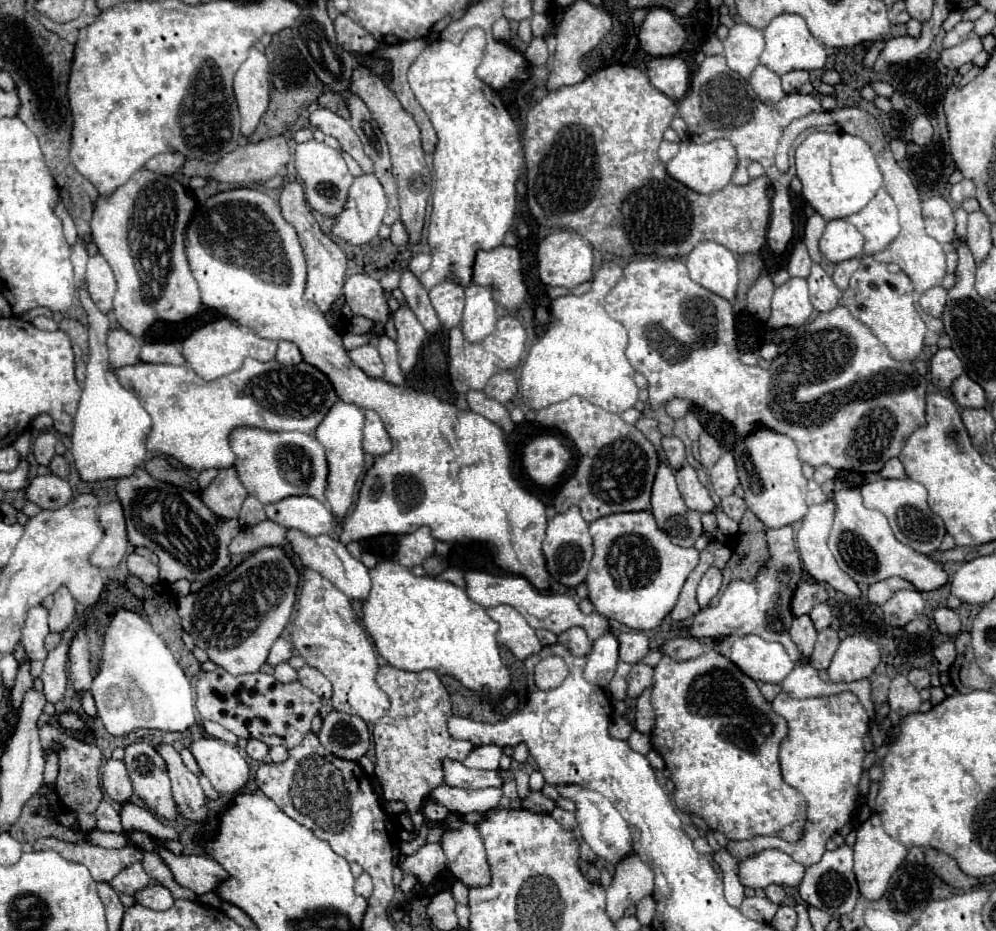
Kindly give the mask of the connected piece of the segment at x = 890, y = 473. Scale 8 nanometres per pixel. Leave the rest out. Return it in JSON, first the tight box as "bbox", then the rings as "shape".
{"bbox":[878,458,906,478],"shape":[[[892,458],[884,464],[884,468],[878,472],[882,478],[906,478],[904,464],[898,458]]]}

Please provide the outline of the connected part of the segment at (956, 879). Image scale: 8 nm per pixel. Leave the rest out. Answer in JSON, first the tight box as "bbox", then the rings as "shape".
{"bbox":[926,848,980,890],"shape":[[[928,848],[926,850],[926,864],[938,874],[938,878],[942,878],[946,884],[954,886],[954,888],[960,888],[960,890],[970,890],[980,882],[980,878],[972,878],[968,874],[964,874],[958,864],[954,862],[954,858],[950,858],[948,854],[940,852],[940,850],[934,850],[934,848]]]}

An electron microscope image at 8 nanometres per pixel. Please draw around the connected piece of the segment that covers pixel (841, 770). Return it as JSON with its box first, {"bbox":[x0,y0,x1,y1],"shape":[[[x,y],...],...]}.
{"bbox":[726,692,870,866],"shape":[[[780,692],[772,700],[772,710],[788,722],[788,734],[780,744],[782,778],[788,786],[806,798],[806,822],[802,838],[796,842],[766,836],[754,836],[750,840],[728,840],[726,850],[738,860],[746,860],[748,856],[754,856],[766,848],[778,848],[792,856],[796,862],[812,866],[826,852],[826,840],[836,834],[860,808],[858,782],[862,778],[862,764],[866,756],[862,738],[868,732],[870,718],[852,692],[808,700],[796,700]]]}

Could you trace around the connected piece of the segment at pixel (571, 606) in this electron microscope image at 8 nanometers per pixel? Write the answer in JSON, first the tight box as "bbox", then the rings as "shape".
{"bbox":[464,570,610,640],"shape":[[[468,570],[468,572],[464,572],[464,580],[466,580],[466,594],[472,602],[480,604],[482,608],[492,608],[498,604],[514,606],[526,618],[526,622],[530,622],[532,628],[546,628],[554,634],[560,634],[562,630],[568,630],[570,626],[582,626],[590,634],[592,640],[602,636],[610,628],[610,622],[596,610],[590,614],[582,614],[578,604],[570,596],[542,594],[524,576],[516,576],[516,574],[508,574],[508,572],[506,574],[488,574],[482,570]]]}

